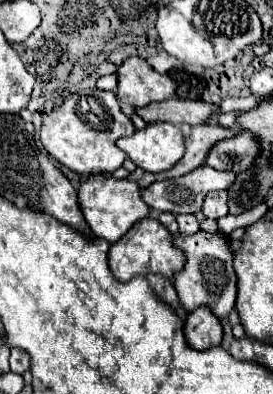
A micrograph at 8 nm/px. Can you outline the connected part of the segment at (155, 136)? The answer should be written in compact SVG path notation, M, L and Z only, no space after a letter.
M166 122L148 124L144 130L120 138L116 144L138 168L152 174L174 168L186 150L180 128Z

